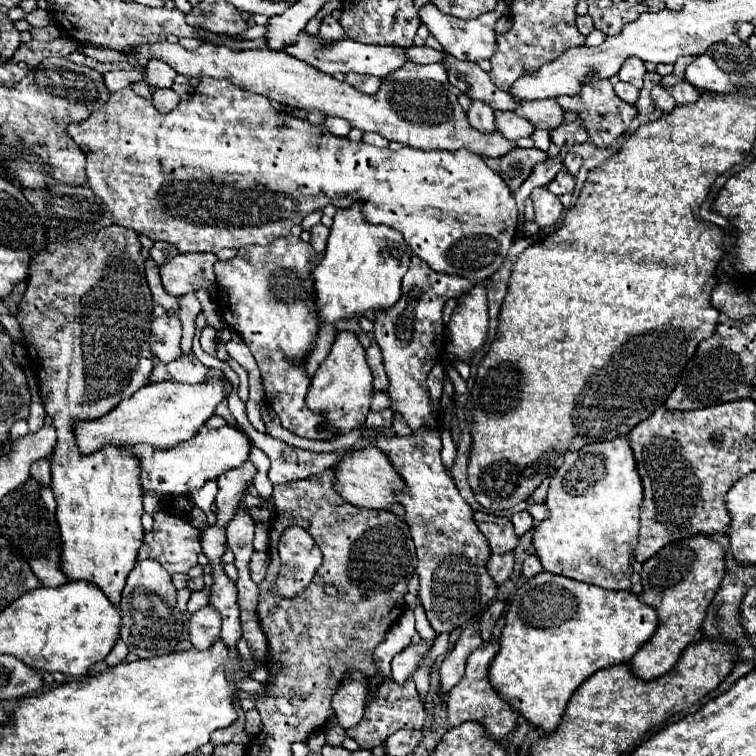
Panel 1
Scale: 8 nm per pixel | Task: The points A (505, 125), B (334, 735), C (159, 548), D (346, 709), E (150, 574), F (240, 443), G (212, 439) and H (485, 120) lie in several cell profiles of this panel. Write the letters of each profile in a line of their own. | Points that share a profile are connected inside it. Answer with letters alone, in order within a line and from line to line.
A
B
C
D
E
F G
H

